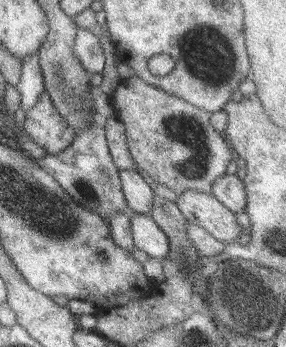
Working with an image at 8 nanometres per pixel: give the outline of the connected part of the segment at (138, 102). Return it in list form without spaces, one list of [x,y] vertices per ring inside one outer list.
[[[127,78],[110,95],[115,116],[125,125],[129,153],[139,170],[147,172],[157,182],[165,184],[177,195],[185,190],[196,190],[212,194],[212,184],[227,173],[227,164],[235,157],[235,151],[227,142],[224,132],[211,125],[211,113],[207,112],[167,91],[155,88],[136,78]]]

